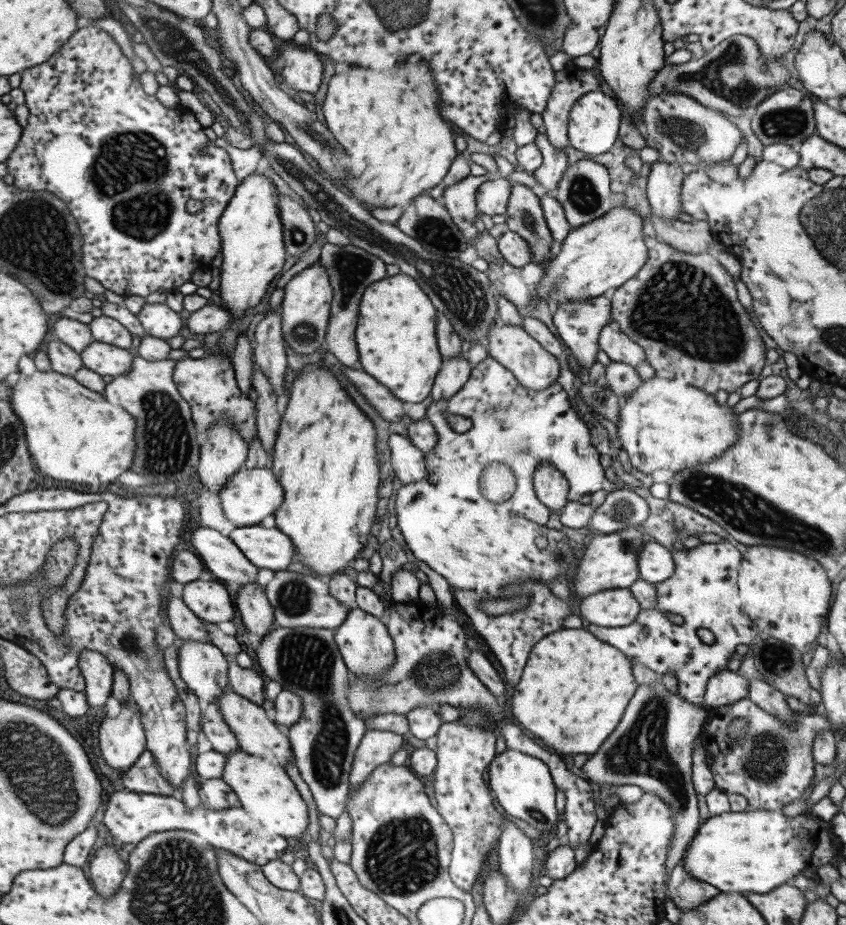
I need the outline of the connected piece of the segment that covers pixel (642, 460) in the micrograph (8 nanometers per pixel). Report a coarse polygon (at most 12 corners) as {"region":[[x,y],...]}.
{"region":[[641,380],[619,400],[619,443],[647,475],[733,448],[737,416],[709,393]]}

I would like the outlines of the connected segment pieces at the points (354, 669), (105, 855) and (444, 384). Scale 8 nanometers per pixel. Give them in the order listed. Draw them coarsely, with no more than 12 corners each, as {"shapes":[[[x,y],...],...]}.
{"shapes":[[[355,606],[333,631],[348,670],[369,680],[387,671],[386,626]],[[113,845],[89,862],[89,884],[111,897],[125,874]],[[444,358],[434,376],[433,401],[449,398],[468,379],[467,358]]]}

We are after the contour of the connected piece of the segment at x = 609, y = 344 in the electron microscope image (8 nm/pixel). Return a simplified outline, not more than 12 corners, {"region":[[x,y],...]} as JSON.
{"region":[[607,324],[599,331],[598,350],[611,361],[633,368],[646,361],[644,350]]}

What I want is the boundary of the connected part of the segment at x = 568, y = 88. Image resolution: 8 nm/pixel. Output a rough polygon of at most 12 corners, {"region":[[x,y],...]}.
{"region":[[599,68],[554,72],[540,112],[553,148],[567,146],[567,115],[582,94],[599,90]]}

